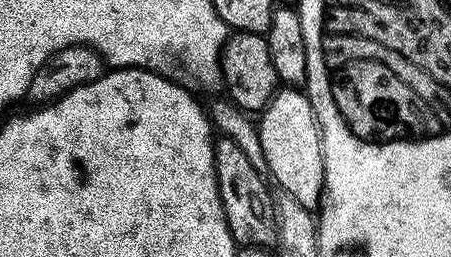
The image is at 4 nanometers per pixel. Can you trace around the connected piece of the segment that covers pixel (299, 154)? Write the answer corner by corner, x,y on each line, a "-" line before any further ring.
280,89
276,91
275,96
269,101
269,105
263,108
261,114
257,119
257,126
259,128
259,140
261,141
261,149
265,153
265,161
267,162
267,171
273,178
279,182
277,185
279,191
287,191
293,197
297,197
297,201
301,201
301,205
315,209
318,208
319,202
323,197
323,138
319,135
319,122
313,113
313,105
307,100
306,94
299,89

